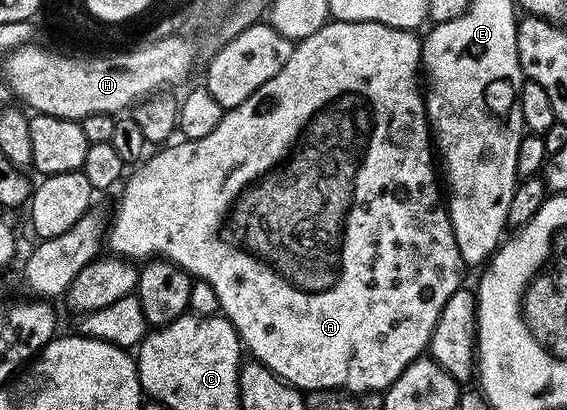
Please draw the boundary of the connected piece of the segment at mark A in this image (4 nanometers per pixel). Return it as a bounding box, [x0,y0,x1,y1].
[108,19,464,394]

